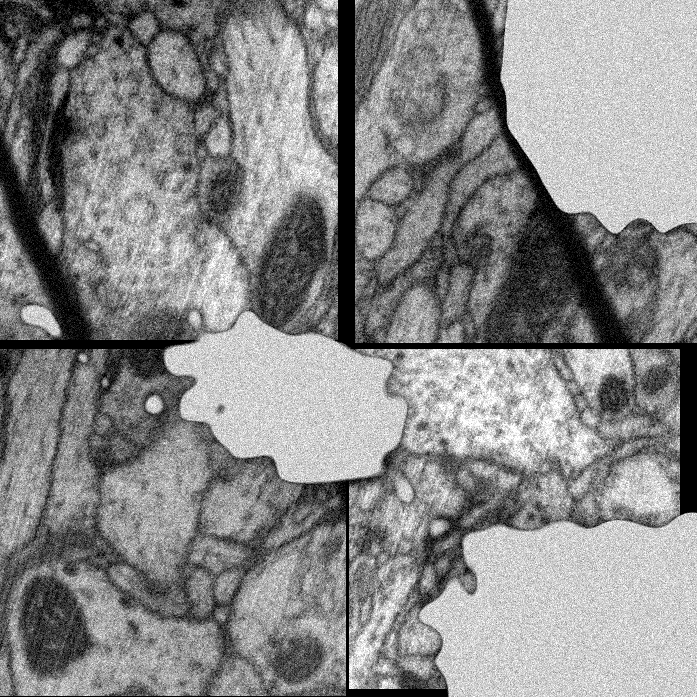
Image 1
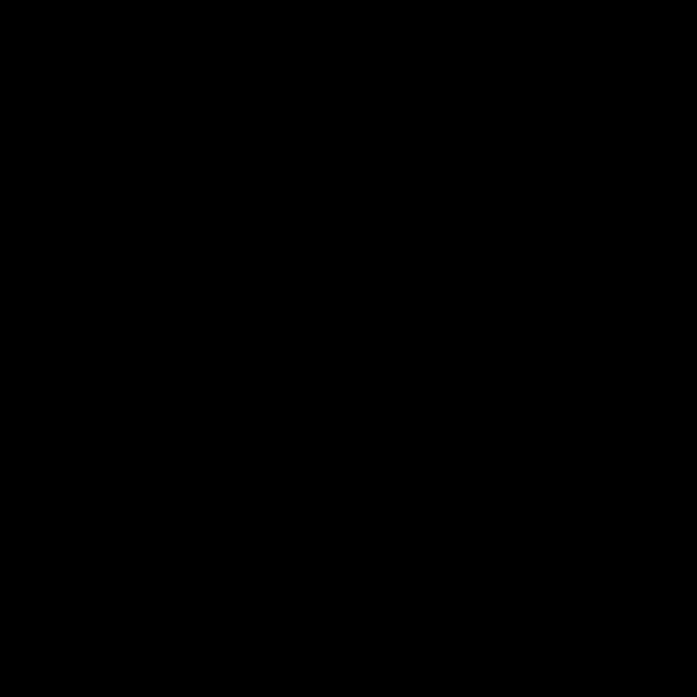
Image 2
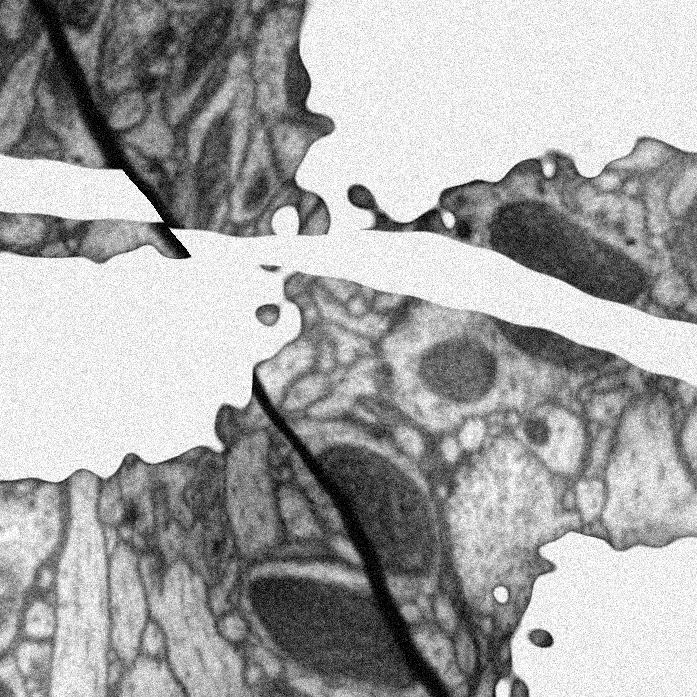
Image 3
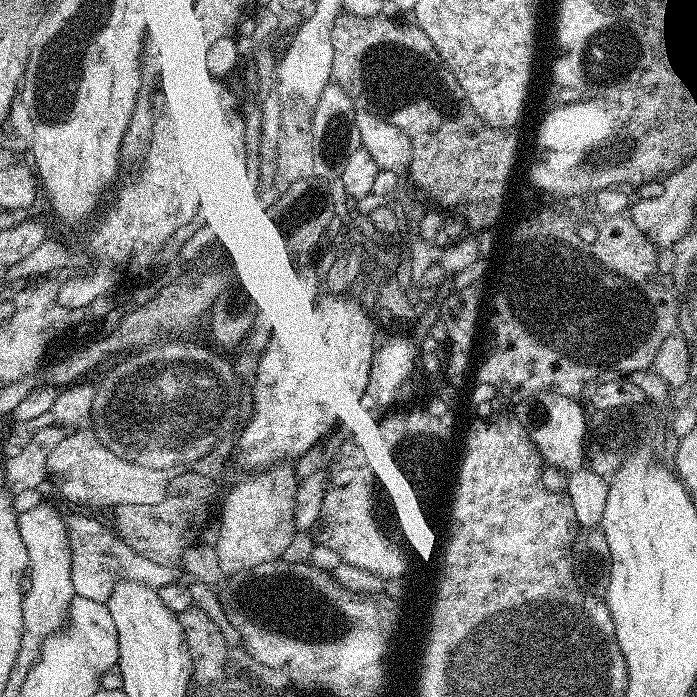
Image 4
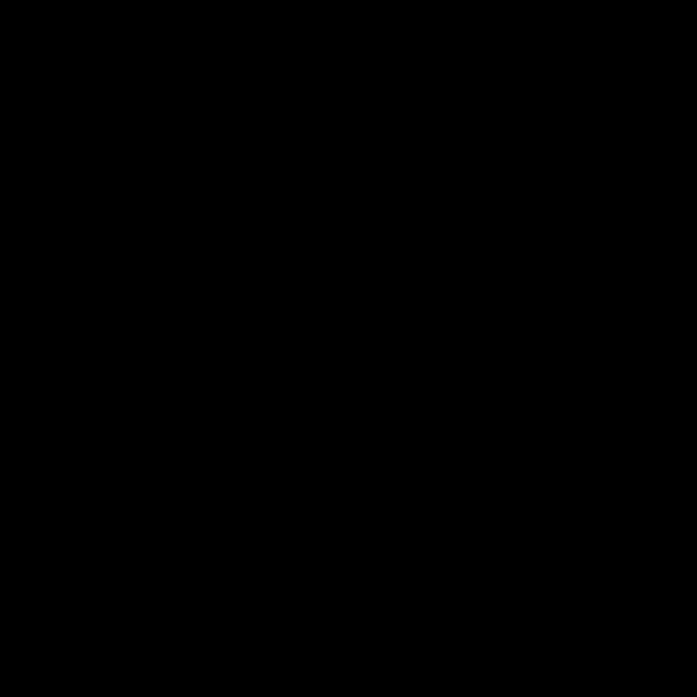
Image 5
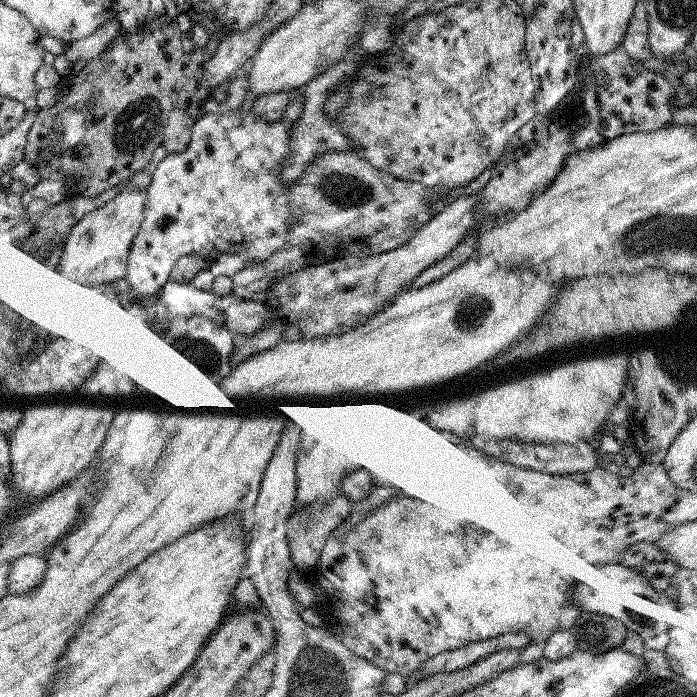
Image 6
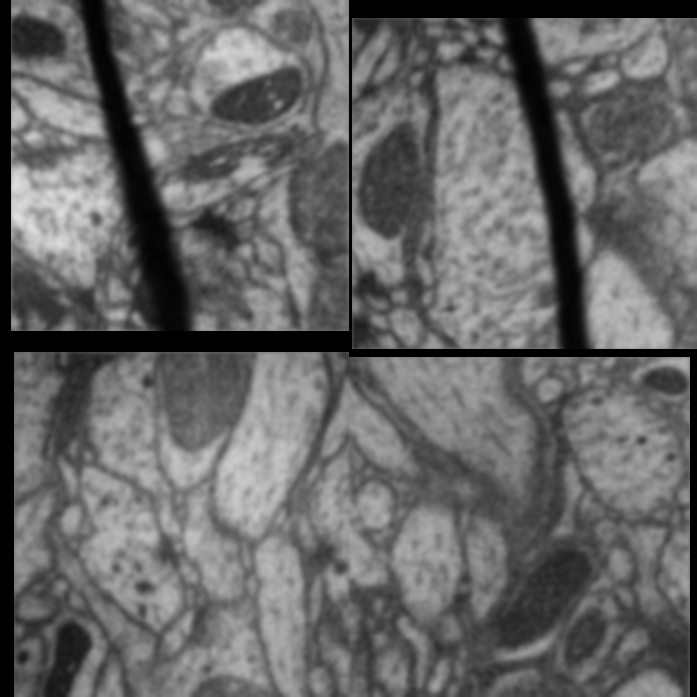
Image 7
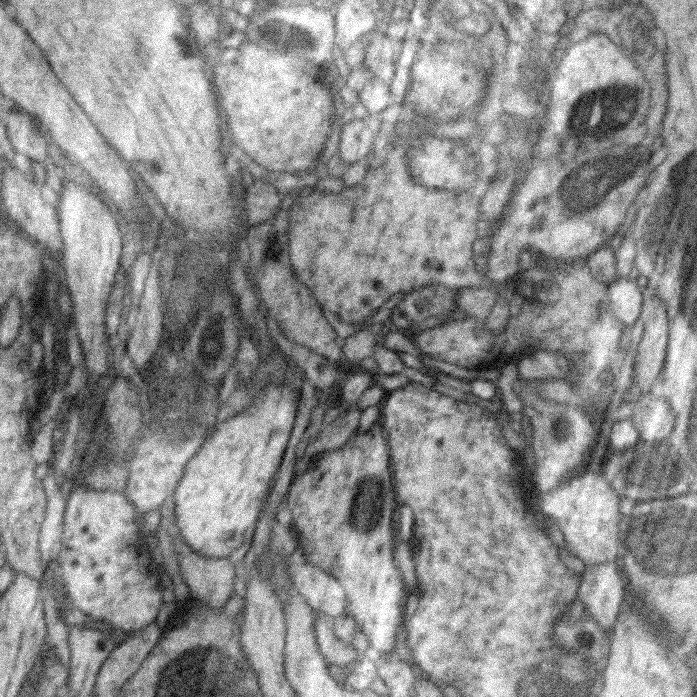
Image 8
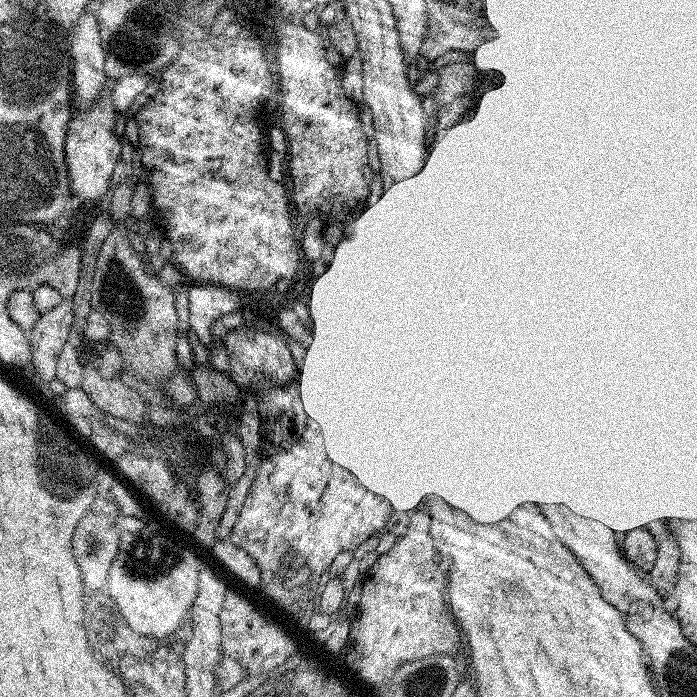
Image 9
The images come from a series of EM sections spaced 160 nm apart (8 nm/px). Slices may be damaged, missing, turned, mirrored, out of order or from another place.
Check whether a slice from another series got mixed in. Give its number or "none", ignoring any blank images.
6

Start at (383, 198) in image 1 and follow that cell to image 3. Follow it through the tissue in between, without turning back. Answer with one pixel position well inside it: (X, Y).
(23, 229)

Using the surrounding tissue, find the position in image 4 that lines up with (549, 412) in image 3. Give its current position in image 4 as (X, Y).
(546, 393)

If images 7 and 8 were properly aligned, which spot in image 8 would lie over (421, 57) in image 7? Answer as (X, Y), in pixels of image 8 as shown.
(380, 390)

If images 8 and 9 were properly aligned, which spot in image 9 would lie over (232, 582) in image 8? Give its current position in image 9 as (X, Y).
(444, 98)

